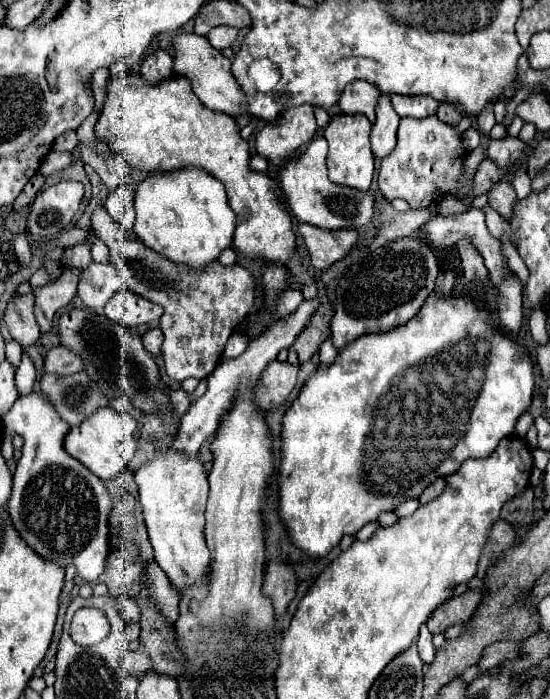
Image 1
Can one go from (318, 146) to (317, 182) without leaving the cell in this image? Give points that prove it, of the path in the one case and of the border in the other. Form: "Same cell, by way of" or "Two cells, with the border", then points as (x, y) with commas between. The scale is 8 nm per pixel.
Same cell, by way of (319, 165)

